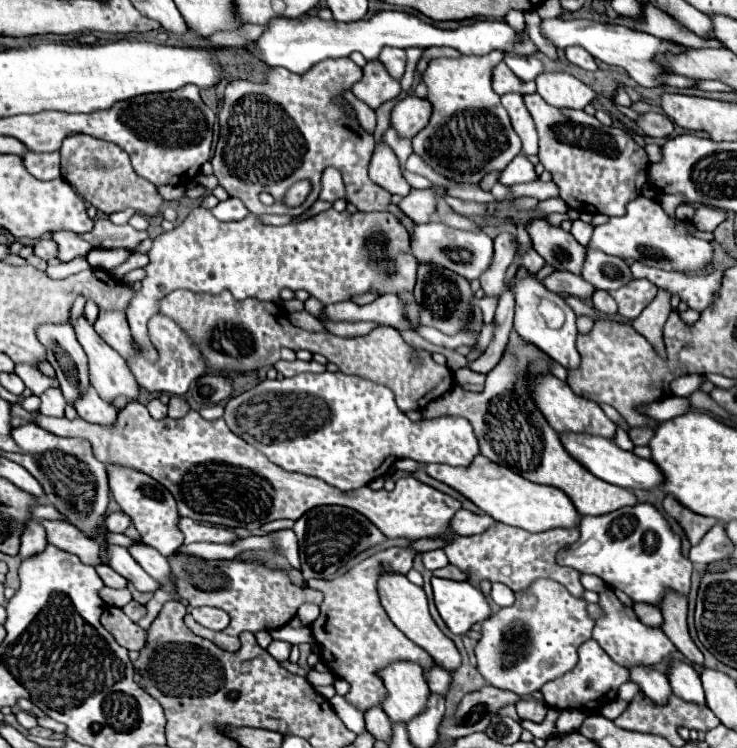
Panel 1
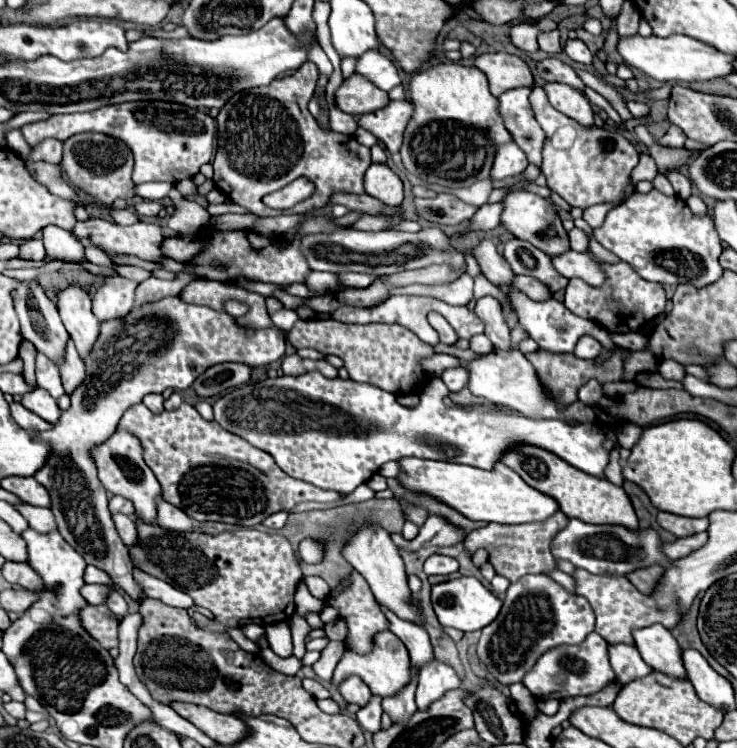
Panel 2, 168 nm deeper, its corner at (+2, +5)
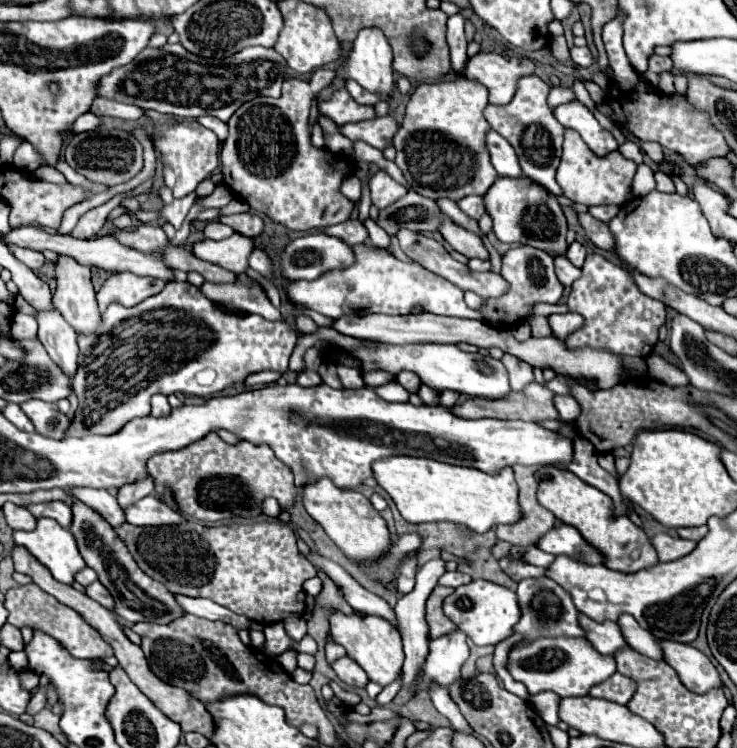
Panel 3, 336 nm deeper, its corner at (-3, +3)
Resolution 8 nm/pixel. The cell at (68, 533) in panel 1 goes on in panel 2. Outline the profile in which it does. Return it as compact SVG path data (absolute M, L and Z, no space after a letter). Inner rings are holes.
M25 503L15 505L15 509L29 521L29 527L35 529L35 531L39 531L39 533L49 533L49 531L57 529L55 517L53 517L51 509L41 509L41 507L25 505Z

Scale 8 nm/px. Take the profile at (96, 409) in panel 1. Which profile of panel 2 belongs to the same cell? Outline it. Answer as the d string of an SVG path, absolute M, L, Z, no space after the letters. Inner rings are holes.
M71 339L67 341L67 349L63 355L63 363L59 365L59 373L61 373L61 381L63 381L67 395L71 395L73 389L85 379L85 365Z

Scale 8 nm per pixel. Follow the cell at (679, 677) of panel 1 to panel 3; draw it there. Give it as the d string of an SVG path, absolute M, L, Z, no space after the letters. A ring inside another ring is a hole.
M620 615L618 619L618 625L622 629L622 635L626 637L628 645L634 647L634 651L650 657L650 659L656 659L656 661L662 661L662 645L660 645L660 639L650 635L650 631L642 629L638 625L638 621L630 615Z

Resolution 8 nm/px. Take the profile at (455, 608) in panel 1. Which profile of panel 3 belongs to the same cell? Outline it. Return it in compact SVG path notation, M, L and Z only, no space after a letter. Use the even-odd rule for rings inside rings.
M476 579L458 587L452 595L446 597L446 603L442 603L442 609L444 609L444 615L452 623L456 623L458 629L462 629L476 645L498 645L512 633L512 627L520 619L516 593L484 579Z

